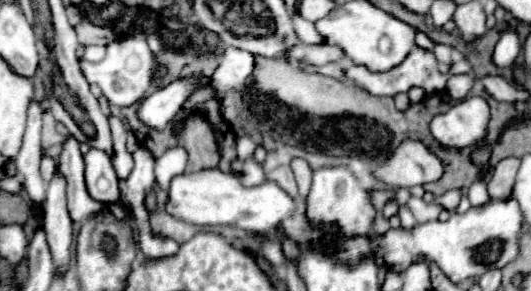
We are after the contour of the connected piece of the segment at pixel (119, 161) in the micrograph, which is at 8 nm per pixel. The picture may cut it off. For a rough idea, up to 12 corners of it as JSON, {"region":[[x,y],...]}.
{"region":[[111,116],[113,168],[121,180],[133,170],[127,152],[129,130],[117,116]]}

